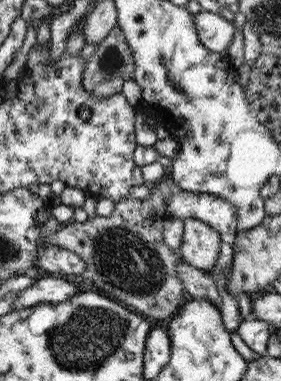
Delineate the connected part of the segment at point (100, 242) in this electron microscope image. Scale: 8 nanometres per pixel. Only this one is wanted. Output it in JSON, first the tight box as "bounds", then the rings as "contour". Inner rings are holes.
{"bounds":[38,181,187,321],"contour":[[[166,181],[158,182],[150,186],[150,198],[146,200],[132,198],[120,200],[115,203],[110,215],[96,215],[88,218],[84,223],[74,221],[63,224],[60,230],[48,236],[47,242],[38,250],[38,254],[52,245],[75,252],[86,262],[85,276],[91,279],[98,292],[108,298],[116,298],[117,301],[124,302],[130,308],[162,321],[174,315],[187,299],[184,284],[176,268],[178,261],[184,260],[178,250],[170,248],[162,239],[162,222],[169,218],[166,212],[166,201],[177,190],[177,187],[172,188]]]}

